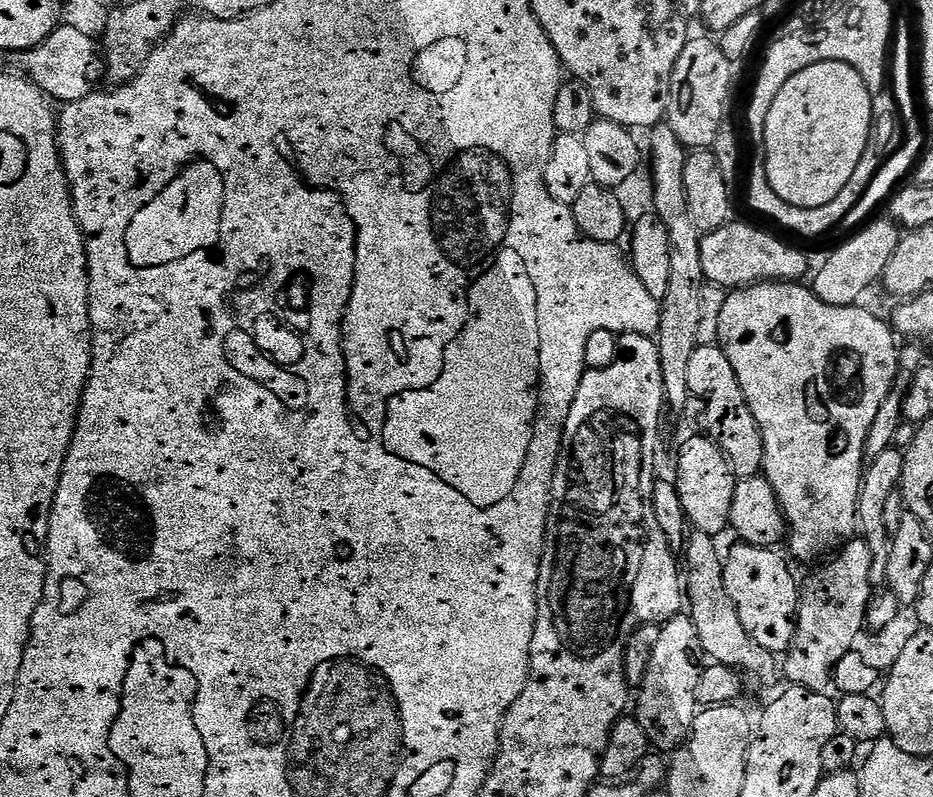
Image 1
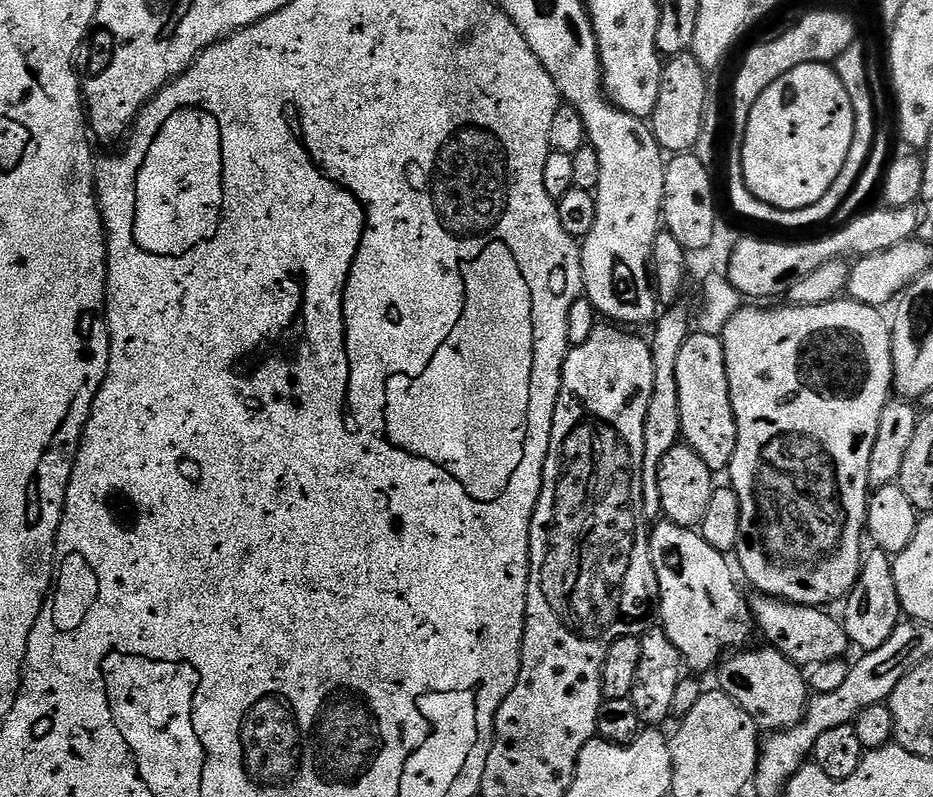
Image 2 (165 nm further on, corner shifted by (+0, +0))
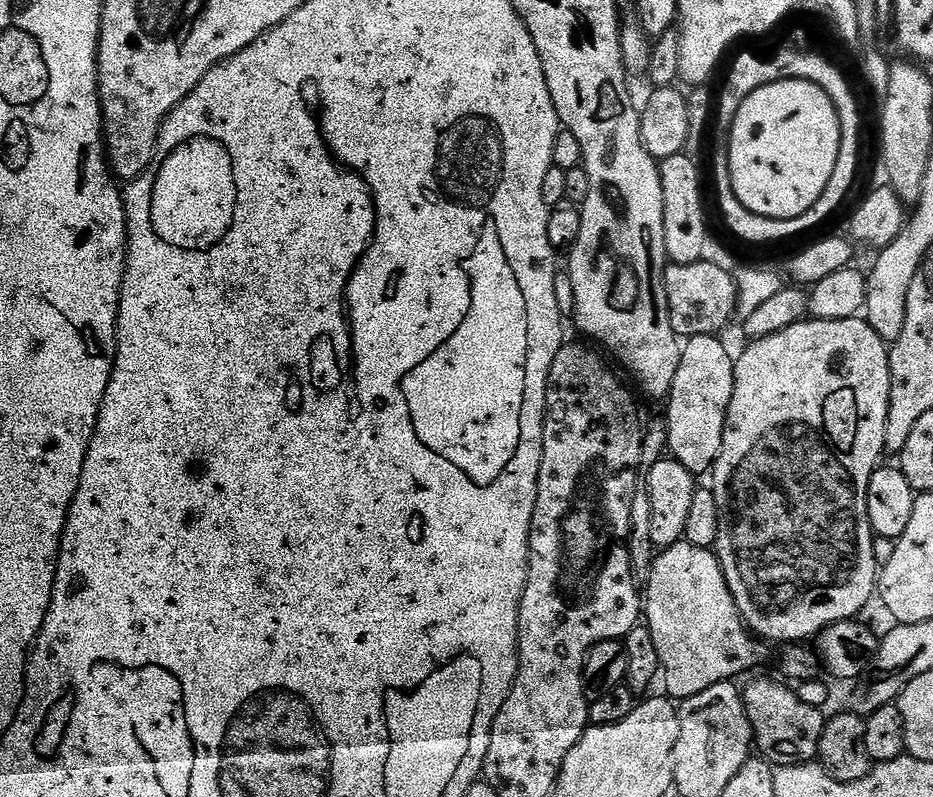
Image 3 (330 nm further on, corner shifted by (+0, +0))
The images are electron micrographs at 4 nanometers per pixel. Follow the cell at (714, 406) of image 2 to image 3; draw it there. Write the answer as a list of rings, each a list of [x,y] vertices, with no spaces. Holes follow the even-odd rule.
[[[694,336],[683,345],[678,362],[678,370],[674,374],[672,391],[666,397],[668,403],[668,447],[671,459],[682,462],[686,470],[694,474],[711,473],[717,458],[722,450],[724,441],[724,423],[728,407],[734,394],[734,382],[736,381],[736,365],[733,353],[728,353],[726,345],[716,336]]]

